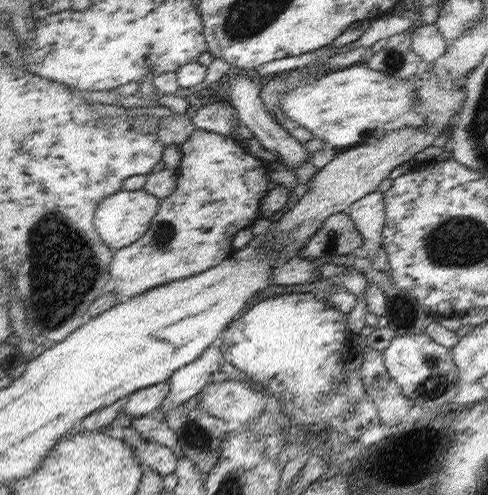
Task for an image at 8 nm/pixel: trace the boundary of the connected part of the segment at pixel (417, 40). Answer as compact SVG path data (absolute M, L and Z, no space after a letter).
M434 19L414 31L413 49L424 58L425 64L434 64L446 52L446 48L445 37Z

